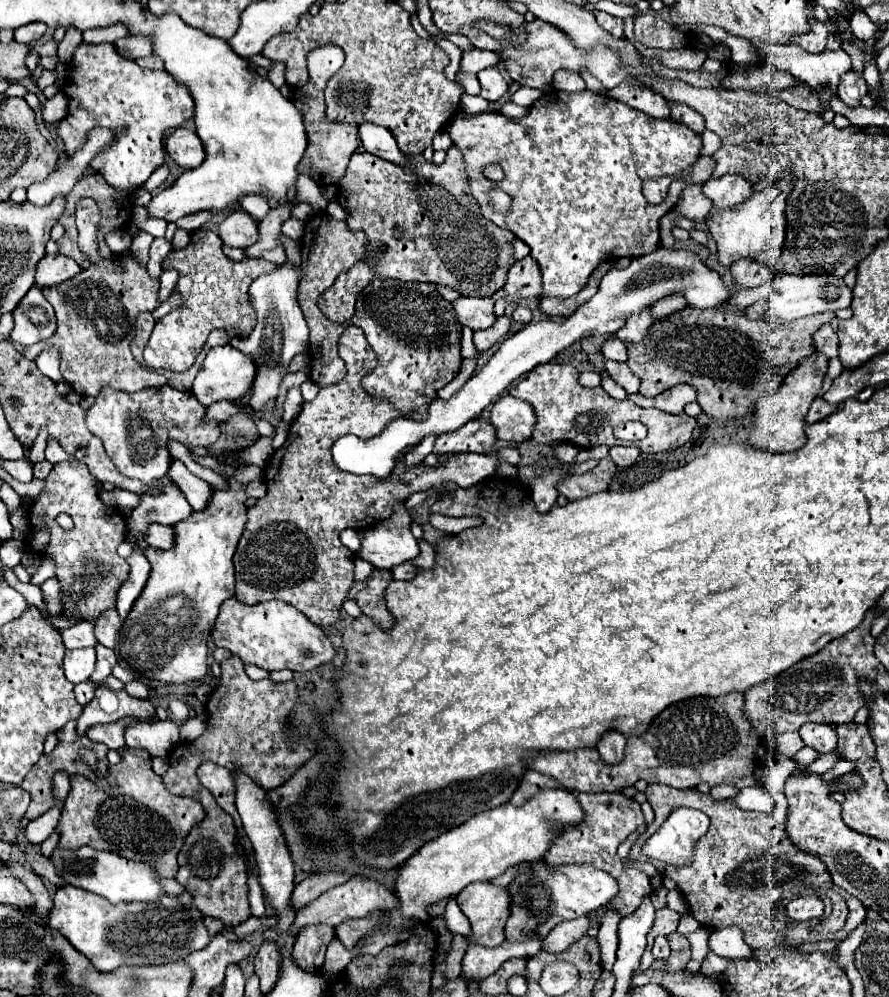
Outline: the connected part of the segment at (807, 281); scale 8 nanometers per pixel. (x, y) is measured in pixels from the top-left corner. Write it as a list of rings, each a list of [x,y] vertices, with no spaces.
[[[775,274],[773,292],[769,296],[769,314],[781,322],[791,322],[809,314],[835,312],[839,308],[851,306],[851,290],[843,284],[841,278],[829,274]]]

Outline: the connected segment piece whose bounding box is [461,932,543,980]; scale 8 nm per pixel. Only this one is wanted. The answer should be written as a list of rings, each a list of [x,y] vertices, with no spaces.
[[[529,934],[525,936],[525,940],[521,942],[503,942],[497,948],[485,948],[479,944],[469,944],[465,958],[463,958],[463,978],[469,980],[481,980],[487,978],[489,974],[493,974],[505,960],[515,958],[515,956],[523,956],[523,958],[531,958],[535,956],[539,950],[543,948],[543,938],[539,938],[537,934]]]

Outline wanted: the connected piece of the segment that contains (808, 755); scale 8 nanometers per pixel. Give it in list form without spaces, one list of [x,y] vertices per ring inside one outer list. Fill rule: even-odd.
[[[803,746],[803,748],[793,756],[793,760],[797,760],[797,762],[809,766],[809,764],[813,764],[813,762],[817,760],[817,754],[815,754],[815,750],[811,750],[809,746]]]

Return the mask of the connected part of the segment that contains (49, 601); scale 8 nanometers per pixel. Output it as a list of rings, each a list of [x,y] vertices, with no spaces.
[[[49,578],[47,582],[41,584],[41,592],[43,592],[43,600],[49,608],[51,614],[61,614],[63,612],[63,588],[61,582],[57,578]]]

